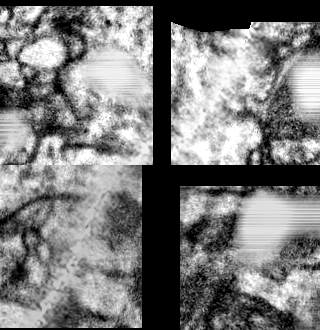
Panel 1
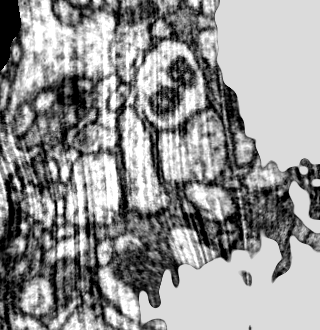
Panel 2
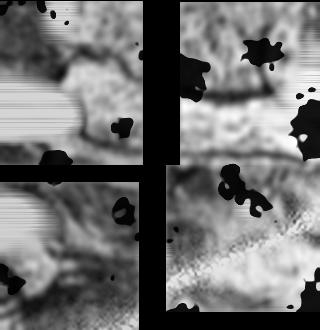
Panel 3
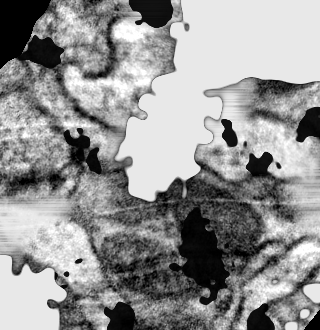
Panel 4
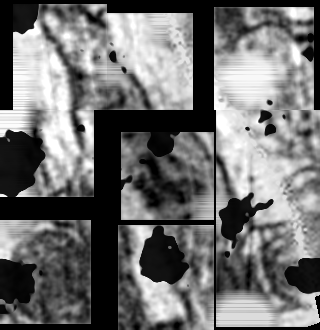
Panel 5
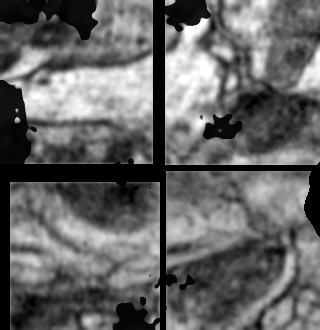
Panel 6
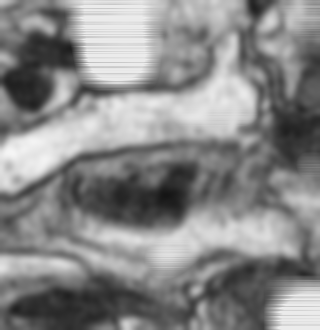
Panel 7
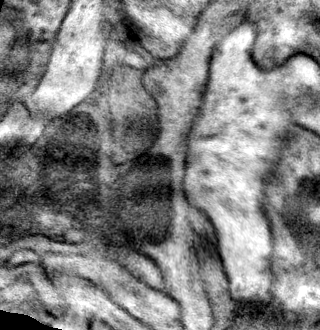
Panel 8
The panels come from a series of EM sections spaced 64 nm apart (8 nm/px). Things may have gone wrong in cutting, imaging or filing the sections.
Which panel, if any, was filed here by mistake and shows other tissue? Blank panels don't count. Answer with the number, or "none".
2

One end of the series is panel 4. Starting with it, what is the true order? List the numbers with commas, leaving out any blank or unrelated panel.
4, 8, 3, 1, 5, 7, 6

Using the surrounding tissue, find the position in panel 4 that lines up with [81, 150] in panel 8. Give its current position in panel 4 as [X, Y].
[141, 255]

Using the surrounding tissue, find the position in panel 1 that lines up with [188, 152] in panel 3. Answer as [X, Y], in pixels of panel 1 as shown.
[188, 193]

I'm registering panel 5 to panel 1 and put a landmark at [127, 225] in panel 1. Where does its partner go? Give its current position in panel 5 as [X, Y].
[168, 197]

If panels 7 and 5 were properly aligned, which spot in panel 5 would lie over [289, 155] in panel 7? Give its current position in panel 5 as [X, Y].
[225, 279]

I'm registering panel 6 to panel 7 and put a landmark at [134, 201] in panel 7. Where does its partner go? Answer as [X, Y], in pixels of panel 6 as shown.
[100, 196]

